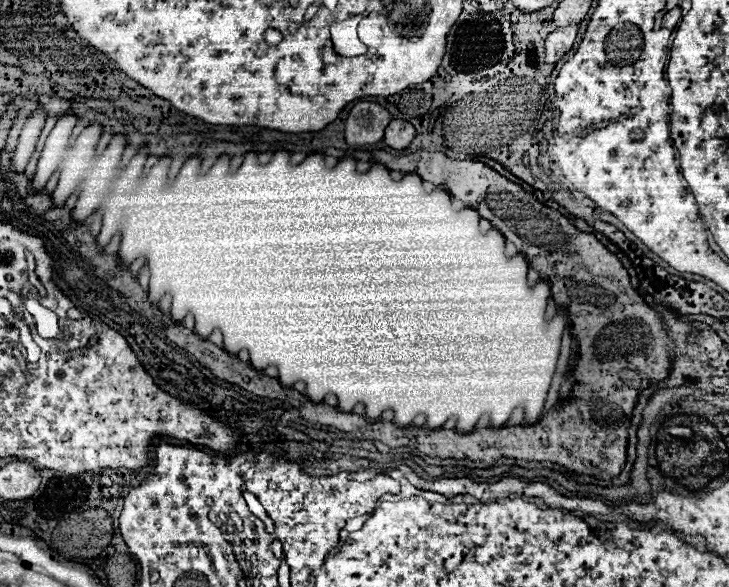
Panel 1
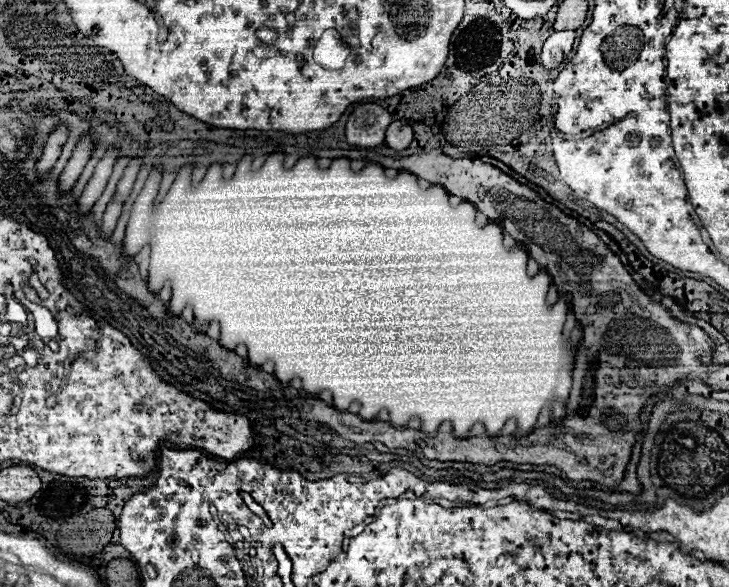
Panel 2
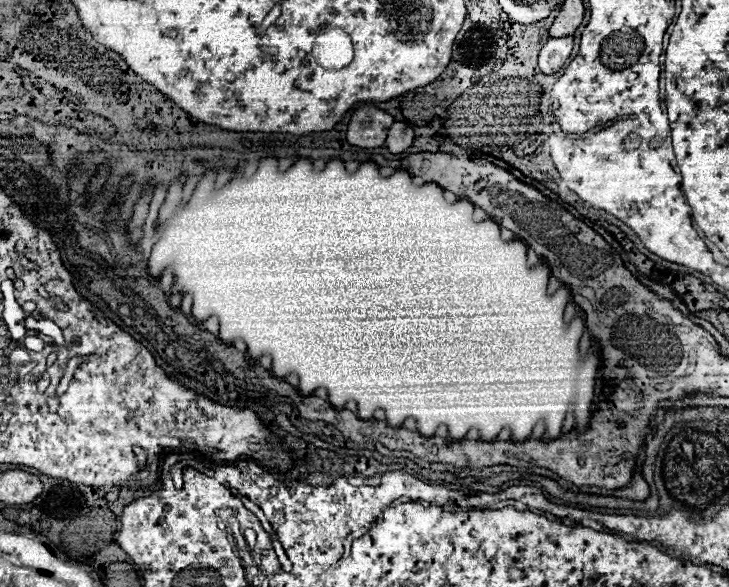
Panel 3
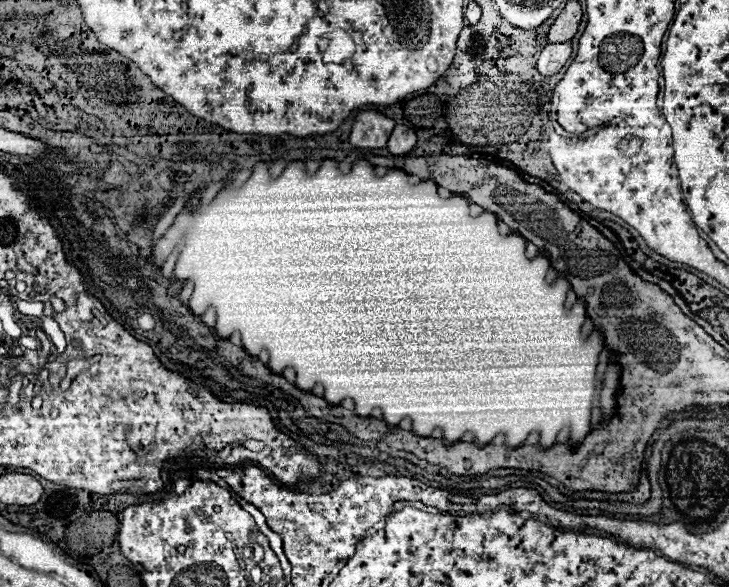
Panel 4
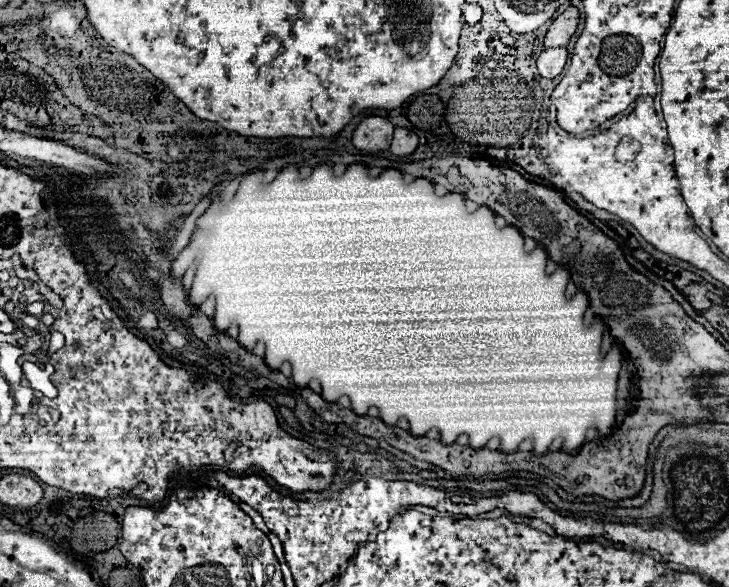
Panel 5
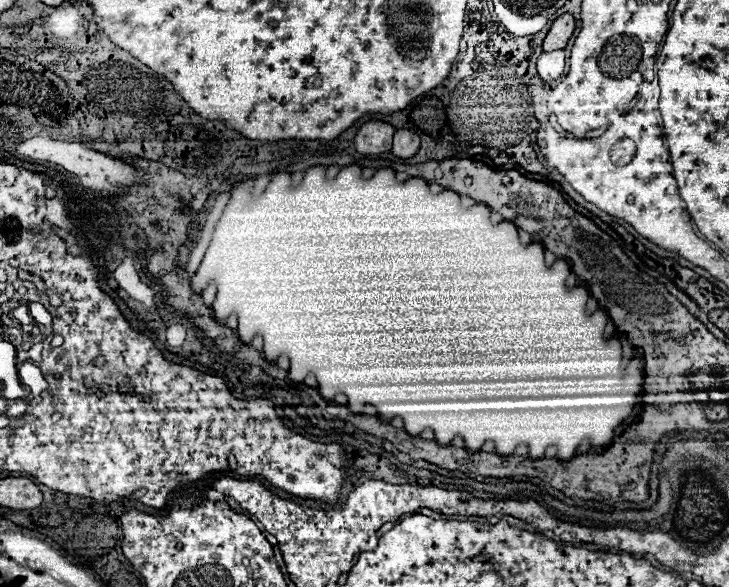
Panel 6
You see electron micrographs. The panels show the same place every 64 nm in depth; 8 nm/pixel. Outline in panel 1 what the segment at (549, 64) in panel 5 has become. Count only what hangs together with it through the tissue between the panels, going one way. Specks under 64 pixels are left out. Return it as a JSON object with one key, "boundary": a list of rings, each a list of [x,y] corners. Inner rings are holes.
{"boundary":[[[566,26],[566,28],[554,30],[546,38],[546,62],[548,64],[560,62],[572,50],[572,44],[576,40],[576,32],[578,32],[576,26]]]}

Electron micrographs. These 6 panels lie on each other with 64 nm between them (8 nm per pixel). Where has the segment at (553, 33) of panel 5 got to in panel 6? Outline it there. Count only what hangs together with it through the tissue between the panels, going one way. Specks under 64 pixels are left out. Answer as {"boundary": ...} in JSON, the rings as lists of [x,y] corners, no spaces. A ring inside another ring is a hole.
{"boundary":[[[562,14],[560,18],[556,18],[550,32],[548,32],[548,36],[544,38],[544,52],[560,50],[560,48],[564,48],[568,44],[568,40],[571,42],[571,39],[575,39],[577,30],[574,31],[574,26],[577,26],[577,22],[574,24],[572,14]],[[572,32],[574,32],[573,35]],[[570,36],[572,37],[570,38]]]}

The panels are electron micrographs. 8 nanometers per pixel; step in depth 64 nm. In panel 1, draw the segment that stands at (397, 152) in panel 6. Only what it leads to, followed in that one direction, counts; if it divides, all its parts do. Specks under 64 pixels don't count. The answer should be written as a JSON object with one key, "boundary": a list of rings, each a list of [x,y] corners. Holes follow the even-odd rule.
{"boundary":[[[392,120],[386,128],[386,136],[384,136],[384,142],[394,148],[394,150],[404,150],[410,146],[410,142],[414,140],[416,132],[414,132],[414,126],[410,122],[404,122],[404,120]]]}

